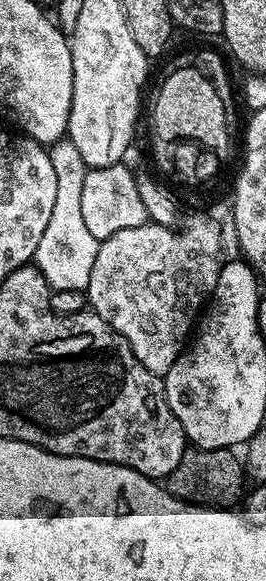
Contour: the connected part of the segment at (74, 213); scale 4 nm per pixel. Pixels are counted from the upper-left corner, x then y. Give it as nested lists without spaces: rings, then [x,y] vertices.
[[[70,139],[55,142],[50,146],[49,152],[53,159],[53,171],[57,174],[57,199],[53,203],[53,216],[49,218],[49,227],[45,227],[41,243],[37,243],[33,264],[45,275],[52,290],[86,290],[100,242],[93,235],[89,235],[85,219],[81,215],[81,183],[85,183],[89,166],[85,159],[81,159],[81,151],[73,147]]]

